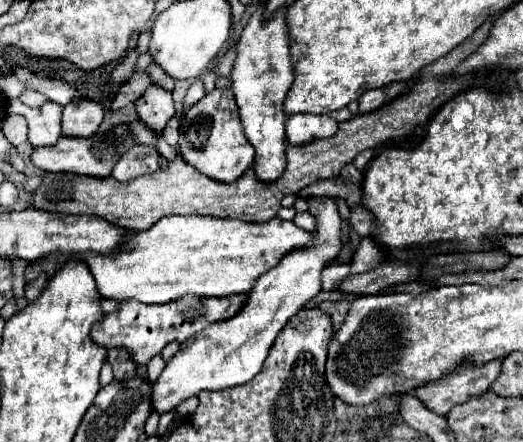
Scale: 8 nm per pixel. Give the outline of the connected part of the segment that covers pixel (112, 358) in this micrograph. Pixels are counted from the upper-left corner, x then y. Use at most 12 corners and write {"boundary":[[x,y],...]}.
{"boundary":[[109,349],[115,381],[135,377],[137,365],[121,349]]}

